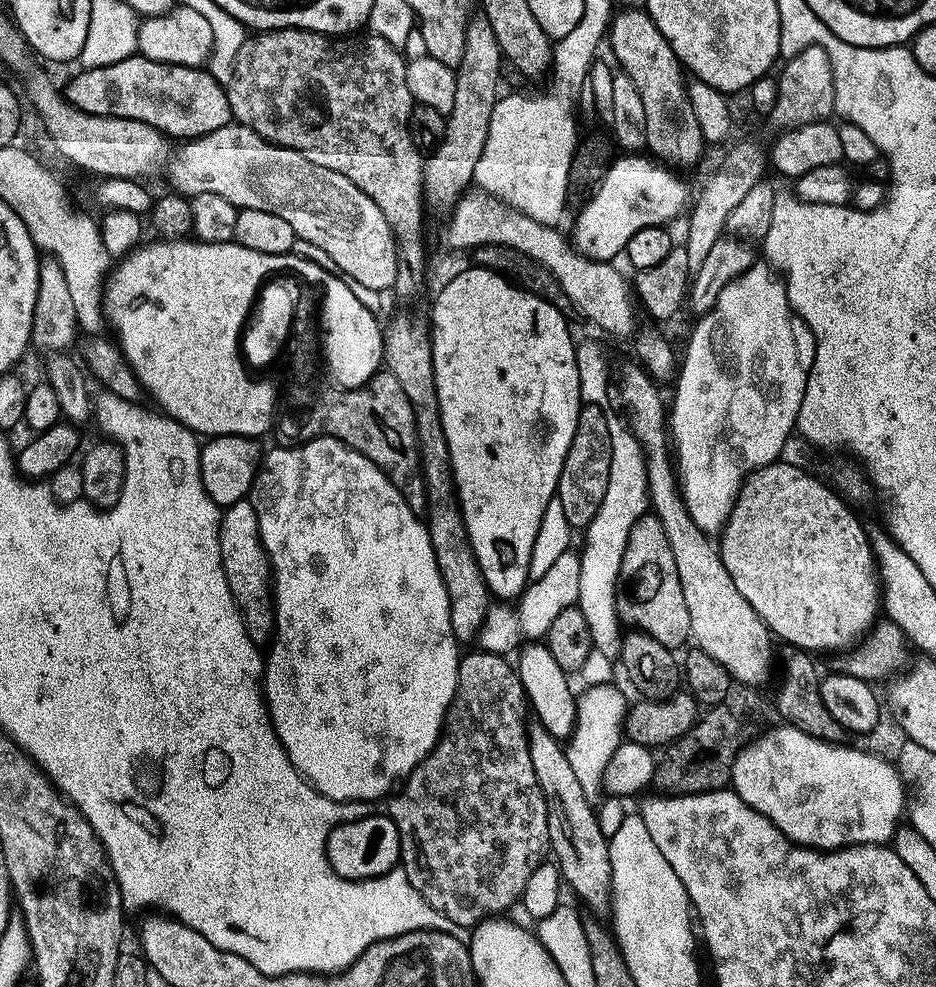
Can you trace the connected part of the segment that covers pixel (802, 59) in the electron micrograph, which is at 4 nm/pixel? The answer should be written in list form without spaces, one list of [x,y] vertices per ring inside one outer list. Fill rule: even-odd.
[[[811,44],[785,64],[788,65],[781,70],[776,80],[776,104],[770,113],[770,119],[777,124],[777,129],[801,128],[807,124],[827,121],[833,115],[836,103],[832,66],[826,50],[822,50],[822,46]]]

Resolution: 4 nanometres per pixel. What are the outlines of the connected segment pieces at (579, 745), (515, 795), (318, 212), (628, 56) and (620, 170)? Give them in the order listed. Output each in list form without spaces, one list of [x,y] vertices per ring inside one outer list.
[[[611,683],[589,685],[583,690],[583,694],[577,697],[575,730],[565,745],[565,752],[577,781],[581,783],[583,796],[595,803],[603,793],[606,766],[612,760],[614,751],[622,743],[623,718],[628,713],[630,702]]]
[[[481,650],[465,651],[461,655],[458,678],[456,679],[456,693],[450,702],[447,714],[444,715],[444,726],[439,740],[432,747],[432,753],[408,775],[399,791],[387,801],[389,804],[386,808],[386,814],[394,822],[394,826],[400,835],[400,864],[406,878],[409,879],[410,886],[414,888],[419,899],[424,899],[434,911],[441,912],[450,923],[457,924],[460,928],[474,927],[473,929],[475,929],[477,926],[483,925],[485,920],[507,913],[504,911],[515,900],[517,903],[523,897],[526,878],[530,878],[530,874],[534,874],[534,870],[545,859],[550,848],[548,842],[548,811],[544,805],[544,795],[538,786],[538,778],[534,774],[534,762],[530,762],[528,729],[526,719],[524,720],[524,712],[526,716],[524,687],[520,677],[516,675],[515,667],[511,663],[507,664],[506,661],[508,660],[503,655]]]
[[[235,122],[222,126],[218,130],[214,130],[205,136],[197,136],[187,142],[181,143],[179,147],[180,149],[178,149],[177,152],[175,149],[174,155],[169,159],[166,165],[168,180],[173,184],[171,187],[175,189],[177,193],[187,198],[197,196],[198,194],[222,194],[222,198],[226,198],[226,200],[233,204],[238,210],[241,208],[249,208],[250,210],[267,210],[269,214],[278,214],[278,218],[282,218],[285,222],[290,222],[290,227],[294,229],[297,241],[304,243],[305,240],[310,247],[317,248],[322,255],[329,256],[333,264],[331,264],[331,267],[335,269],[337,273],[347,277],[353,285],[359,286],[361,289],[369,288],[372,292],[384,292],[387,288],[389,291],[389,289],[395,285],[396,271],[398,270],[400,261],[396,251],[396,239],[394,238],[394,234],[390,230],[390,226],[386,222],[382,210],[374,202],[374,198],[370,198],[362,190],[358,190],[358,186],[354,186],[354,182],[350,182],[350,178],[346,178],[334,170],[326,170],[326,166],[314,166],[314,162],[310,162],[310,158],[298,154],[298,150],[284,148],[281,144],[271,144],[269,140],[262,138],[257,132],[250,130],[245,124],[237,124]]]
[[[628,8],[625,12],[617,11],[613,15],[610,25],[610,44],[612,40],[612,52],[620,59],[619,67],[634,82],[638,94],[642,98],[642,110],[646,110],[646,148],[657,161],[668,166],[675,166],[677,169],[688,168],[700,160],[700,155],[706,149],[706,143],[702,129],[698,124],[697,115],[694,114],[694,107],[688,97],[688,84],[685,69],[680,59],[674,54],[670,42],[662,38],[658,26],[649,18],[647,11],[636,8]]]
[[[620,154],[616,161],[613,159],[608,165],[608,172],[602,178],[602,182],[596,187],[595,192],[587,197],[583,203],[585,204],[584,209],[576,216],[574,247],[591,260],[612,262],[617,259],[615,256],[619,252],[621,255],[627,249],[630,238],[634,238],[634,234],[638,234],[638,230],[668,226],[671,225],[670,222],[675,216],[682,215],[681,217],[683,217],[689,207],[690,198],[688,202],[688,188],[684,185],[683,178],[675,176],[675,174],[680,175],[671,167],[644,154]]]

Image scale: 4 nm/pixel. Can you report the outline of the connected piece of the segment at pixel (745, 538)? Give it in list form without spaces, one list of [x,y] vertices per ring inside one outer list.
[[[777,462],[756,468],[745,478],[718,538],[720,557],[730,578],[734,578],[734,586],[738,586],[738,594],[742,594],[742,598],[746,598],[750,606],[754,606],[754,610],[764,619],[764,625],[768,627],[773,637],[780,639],[781,636],[785,645],[803,648],[809,654],[824,651],[828,651],[828,654],[836,654],[841,650],[851,649],[853,645],[863,640],[878,619],[878,613],[882,608],[882,593],[876,570],[876,555],[872,553],[872,544],[868,541],[868,528],[860,525],[859,518],[848,509],[849,501],[840,492],[832,488],[831,492],[818,477],[803,472],[798,465],[784,463]]]

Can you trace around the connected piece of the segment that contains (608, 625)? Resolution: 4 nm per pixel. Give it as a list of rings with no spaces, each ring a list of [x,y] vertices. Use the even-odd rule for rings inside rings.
[[[615,414],[609,415],[610,442],[612,443],[612,461],[610,462],[610,482],[606,482],[606,495],[598,514],[583,529],[584,549],[579,549],[581,560],[581,589],[578,590],[578,606],[590,626],[590,638],[593,649],[613,662],[620,660],[620,651],[624,645],[622,625],[616,616],[616,585],[620,583],[622,554],[626,554],[626,542],[630,530],[640,516],[649,511],[648,475],[646,458],[638,438],[628,424]]]

